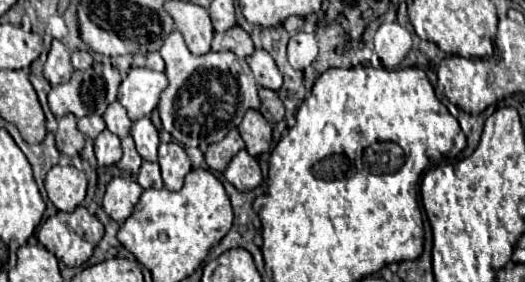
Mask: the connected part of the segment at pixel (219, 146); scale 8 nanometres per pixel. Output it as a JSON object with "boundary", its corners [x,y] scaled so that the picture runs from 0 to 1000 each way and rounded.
{"boundary":[[[444,454],[421,504],[402,511],[402,518],[394,525],[394,539],[390,539],[390,574],[398,582],[402,603],[425,610],[425,603],[432,596],[436,567],[440,567],[459,525],[467,525],[467,504],[463,504],[463,489],[455,482],[451,454]]]}

